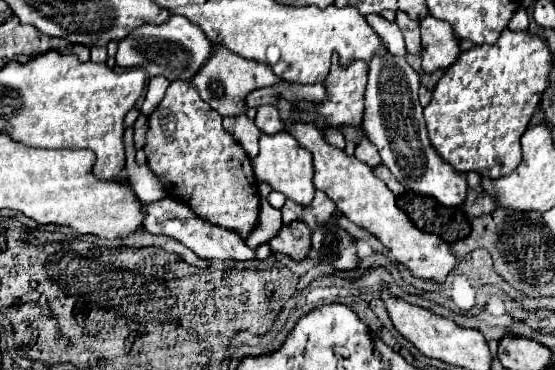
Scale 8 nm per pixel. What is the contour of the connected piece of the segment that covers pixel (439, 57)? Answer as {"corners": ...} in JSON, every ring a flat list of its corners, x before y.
{"corners":[[426,16,420,20,422,30,422,68,424,72,434,72,440,68,448,68,462,54,460,40,454,36,450,24,436,20,434,16]]}

